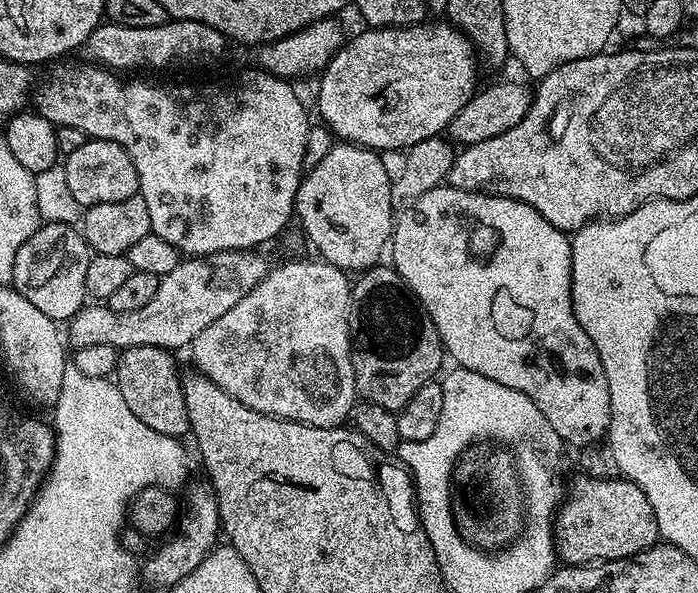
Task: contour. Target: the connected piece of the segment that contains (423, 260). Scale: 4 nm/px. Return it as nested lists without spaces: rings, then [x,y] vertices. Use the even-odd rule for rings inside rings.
[[[441,186],[430,190],[426,194],[422,194],[422,198],[418,198],[411,206],[403,209],[405,212],[399,213],[398,219],[394,224],[394,231],[392,233],[392,239],[390,241],[390,252],[392,248],[392,260],[390,260],[391,267],[396,269],[402,279],[407,282],[408,288],[413,292],[418,299],[420,299],[420,305],[425,308],[430,314],[430,318],[434,322],[434,326],[438,330],[440,335],[440,341],[444,343],[444,351],[449,357],[452,356],[456,359],[455,363],[459,367],[463,368],[465,372],[473,372],[478,374],[482,378],[490,378],[494,382],[498,382],[509,393],[512,392],[528,392],[528,396],[532,400],[536,400],[536,412],[539,415],[544,416],[545,422],[556,432],[560,432],[560,436],[568,444],[573,444],[576,450],[583,450],[590,444],[595,444],[601,439],[602,434],[607,433],[608,430],[608,417],[609,417],[609,403],[610,397],[608,393],[608,386],[606,384],[606,374],[603,368],[600,367],[600,359],[598,354],[592,347],[590,338],[585,336],[583,329],[581,329],[576,323],[576,315],[572,309],[572,242],[571,239],[562,231],[558,230],[554,226],[550,226],[550,222],[546,222],[546,218],[542,218],[542,214],[538,214],[538,210],[534,210],[534,206],[530,206],[526,202],[518,202],[514,198],[506,198],[505,196],[493,196],[487,192],[471,192],[465,188],[454,188],[451,186]]]

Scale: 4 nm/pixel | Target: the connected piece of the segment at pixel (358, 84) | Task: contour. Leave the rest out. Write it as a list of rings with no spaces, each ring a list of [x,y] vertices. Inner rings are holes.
[[[429,22],[426,24],[412,24],[409,28],[368,28],[356,37],[349,39],[337,52],[332,55],[328,65],[319,73],[320,89],[316,92],[316,104],[320,107],[320,116],[329,132],[337,141],[358,144],[362,148],[373,150],[385,150],[384,148],[400,148],[407,150],[413,148],[418,142],[429,140],[431,136],[440,136],[447,129],[448,124],[470,102],[470,98],[476,95],[478,83],[476,84],[477,57],[469,40],[460,33],[460,29],[448,22]]]

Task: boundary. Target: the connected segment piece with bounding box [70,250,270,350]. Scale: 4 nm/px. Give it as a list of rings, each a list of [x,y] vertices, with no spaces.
[[[260,250],[217,252],[215,256],[181,259],[170,274],[160,277],[158,290],[146,306],[138,310],[116,312],[104,302],[92,302],[80,309],[70,320],[73,349],[82,346],[114,346],[118,350],[134,346],[158,346],[169,350],[187,349],[210,322],[214,322],[238,302],[270,270],[270,263]]]

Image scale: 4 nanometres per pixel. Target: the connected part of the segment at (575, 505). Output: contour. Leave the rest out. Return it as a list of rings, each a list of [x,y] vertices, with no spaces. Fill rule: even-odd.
[[[577,475],[577,480],[570,484],[554,520],[554,540],[558,545],[558,556],[565,565],[579,566],[594,564],[606,560],[625,560],[627,556],[637,556],[646,548],[660,540],[658,522],[646,494],[638,490],[634,482],[623,478],[603,480],[597,476]]]

